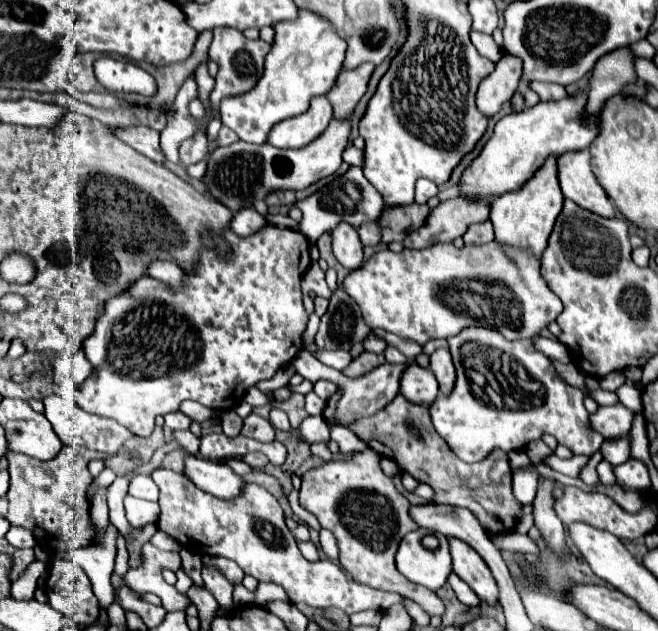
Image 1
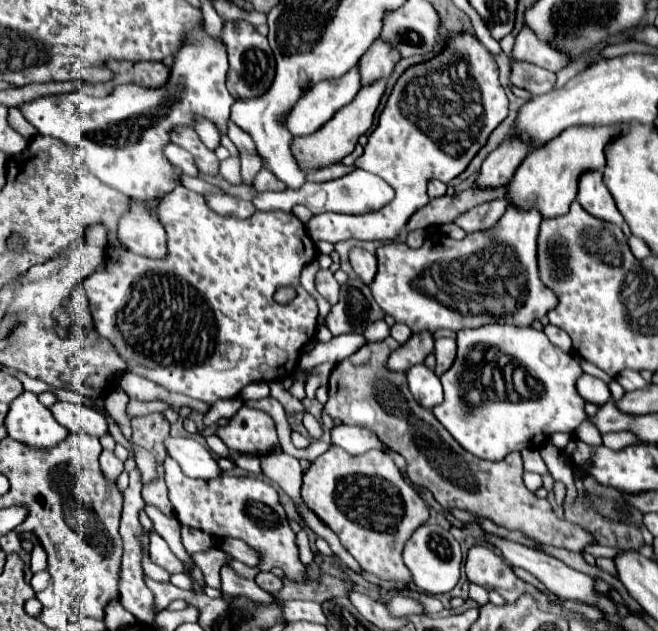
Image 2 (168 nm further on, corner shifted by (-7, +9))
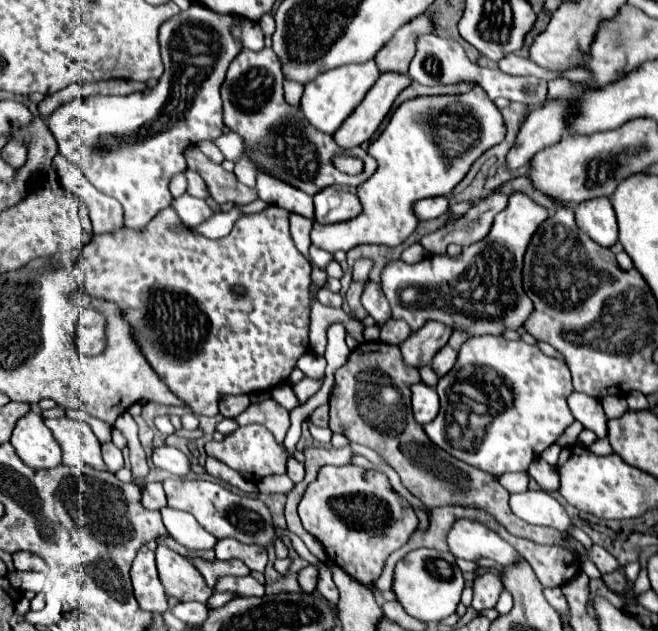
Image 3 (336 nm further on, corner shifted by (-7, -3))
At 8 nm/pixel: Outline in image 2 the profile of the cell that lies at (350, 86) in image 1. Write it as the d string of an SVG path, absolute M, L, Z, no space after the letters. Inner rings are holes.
M375 40L375 44L371 44L371 48L361 56L357 68L363 80L363 86L373 84L375 80L387 78L393 72L393 66L401 60L399 52L395 52L393 46Z

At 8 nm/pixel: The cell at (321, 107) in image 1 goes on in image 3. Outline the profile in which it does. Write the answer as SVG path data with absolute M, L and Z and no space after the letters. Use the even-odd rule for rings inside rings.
M369 60L367 64L345 64L343 68L331 68L319 74L315 80L311 80L311 84L305 84L305 92L301 98L301 108L307 120L321 132L333 134L343 124L343 120L357 108L369 88L377 82L379 74L381 72L375 60Z

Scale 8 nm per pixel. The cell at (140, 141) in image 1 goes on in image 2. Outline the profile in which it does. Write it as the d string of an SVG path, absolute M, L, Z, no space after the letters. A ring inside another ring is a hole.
M167 144L165 148L163 148L163 154L167 156L167 160L175 166L175 168L179 168L183 174L187 174L187 176L197 176L197 166L195 166L195 162L193 162L193 156L189 154L189 152L185 152L183 148L179 148L179 146L175 146L175 144Z

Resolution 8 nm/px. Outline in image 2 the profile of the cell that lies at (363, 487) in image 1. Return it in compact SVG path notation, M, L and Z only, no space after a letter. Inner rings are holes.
M331 446L325 454L315 458L311 462L311 468L303 474L301 496L305 504L339 536L343 548L359 562L365 572L375 574L377 578L387 582L411 584L411 572L407 572L407 566L401 560L401 550L411 538L413 530L427 522L429 508L403 480L401 472L385 450L369 450L361 456L351 456L339 446Z

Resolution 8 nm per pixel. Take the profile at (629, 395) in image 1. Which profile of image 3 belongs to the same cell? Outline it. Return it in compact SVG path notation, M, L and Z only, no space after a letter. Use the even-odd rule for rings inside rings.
M607 396L601 400L601 406L603 406L607 418L619 418L629 410L627 400L623 396Z

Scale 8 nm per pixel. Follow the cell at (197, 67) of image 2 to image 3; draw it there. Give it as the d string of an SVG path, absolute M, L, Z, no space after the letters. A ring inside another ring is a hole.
M193 2L189 10L179 12L159 28L165 72L155 88L127 96L75 98L49 116L47 124L59 144L59 154L73 162L99 192L121 202L125 210L125 226L143 228L157 216L157 212L171 206L173 196L167 184L173 174L185 170L185 150L201 140L215 140L223 134L225 124L219 88L231 60L243 50L243 44L231 36L231 24L235 24L235 20L231 20L229 14L215 14L213 10Z

